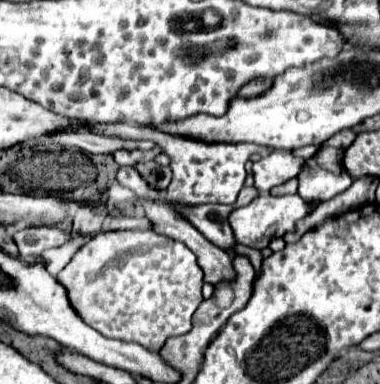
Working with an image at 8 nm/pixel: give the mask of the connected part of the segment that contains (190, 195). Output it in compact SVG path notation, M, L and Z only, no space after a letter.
M110 123L110 125L96 125L94 129L100 135L114 135L122 139L150 139L170 155L172 163L172 181L166 189L166 199L170 203L182 203L184 207L196 207L204 203L234 203L238 197L238 185L242 187L246 177L246 161L252 153L260 153L258 145L252 143L202 143L186 137L166 135L154 131L144 125L128 125L128 123Z

